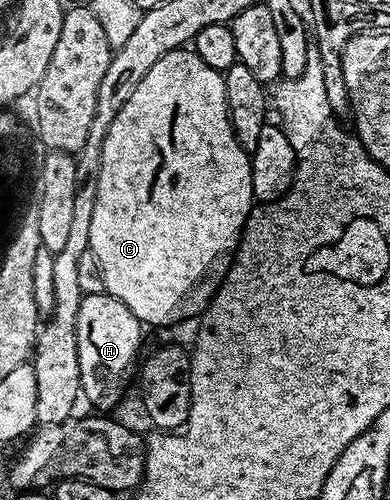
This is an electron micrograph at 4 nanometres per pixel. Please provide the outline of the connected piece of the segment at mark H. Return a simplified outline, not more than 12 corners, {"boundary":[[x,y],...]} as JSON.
{"boundary":[[109,294],[77,313],[81,395],[107,413],[136,370],[144,324]]}

